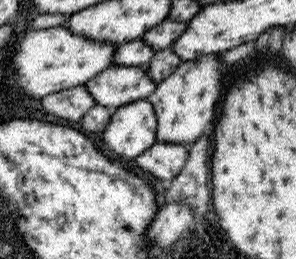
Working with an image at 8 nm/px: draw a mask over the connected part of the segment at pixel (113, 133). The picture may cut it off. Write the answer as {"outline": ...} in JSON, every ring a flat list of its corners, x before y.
{"outline":[[148,99,128,103,112,110,111,122,103,133,103,143,113,151,117,159,133,159,157,143,157,117]]}

